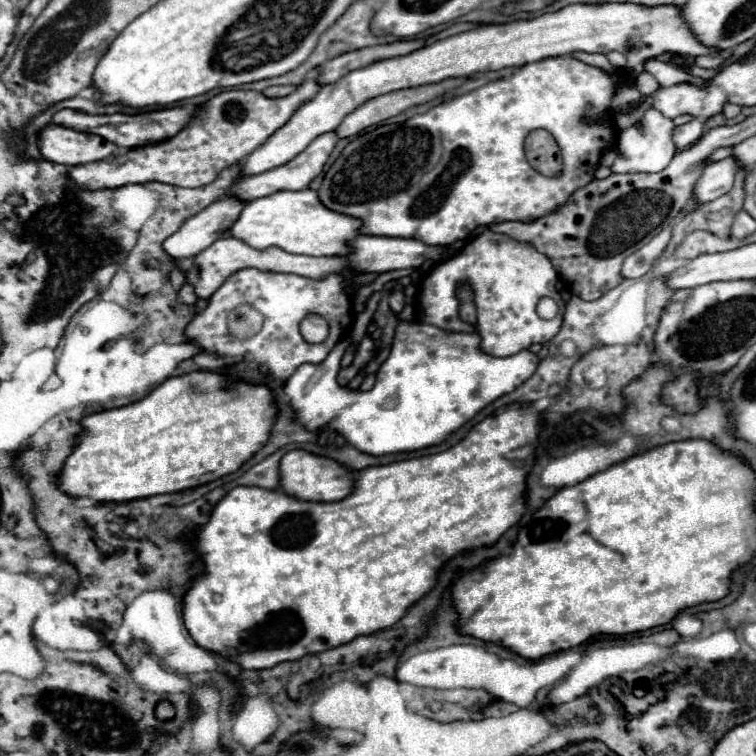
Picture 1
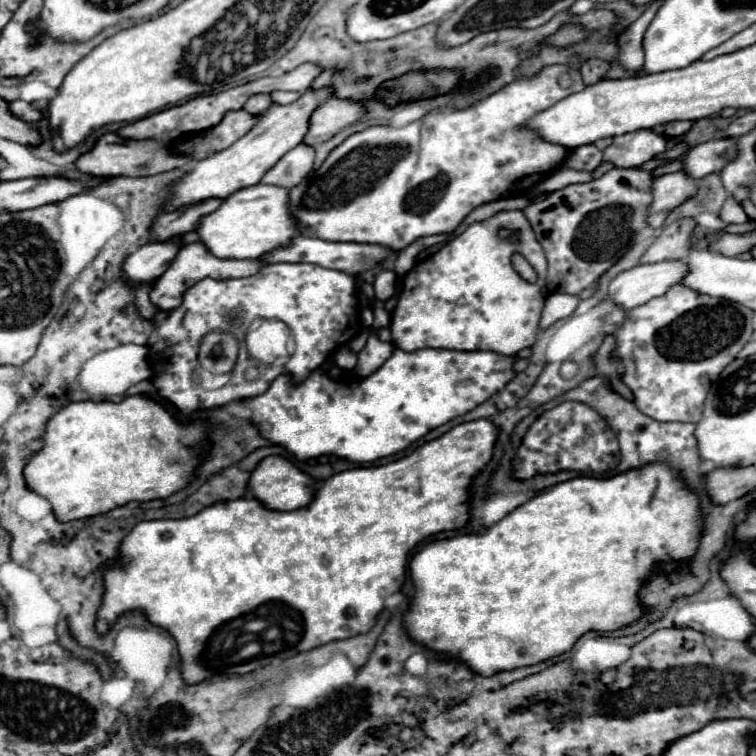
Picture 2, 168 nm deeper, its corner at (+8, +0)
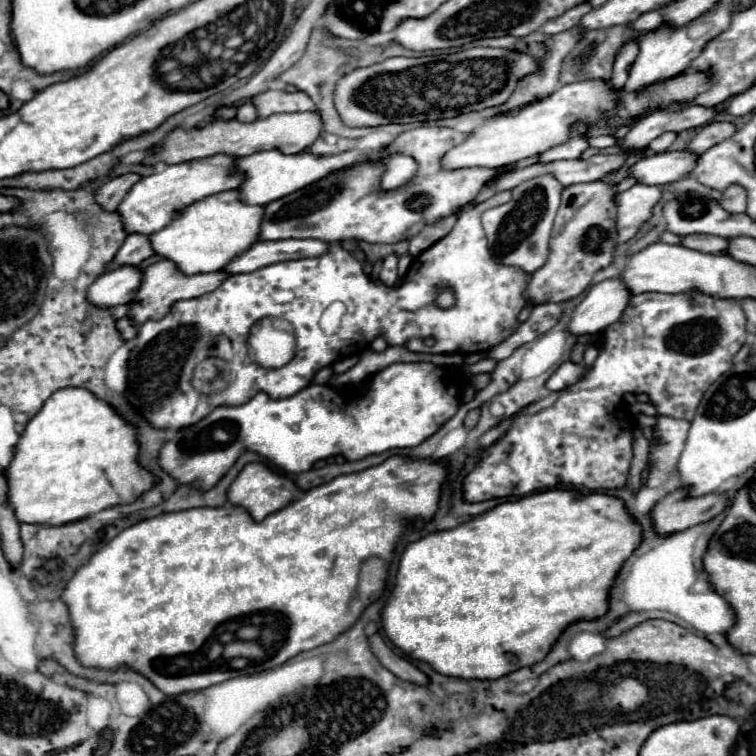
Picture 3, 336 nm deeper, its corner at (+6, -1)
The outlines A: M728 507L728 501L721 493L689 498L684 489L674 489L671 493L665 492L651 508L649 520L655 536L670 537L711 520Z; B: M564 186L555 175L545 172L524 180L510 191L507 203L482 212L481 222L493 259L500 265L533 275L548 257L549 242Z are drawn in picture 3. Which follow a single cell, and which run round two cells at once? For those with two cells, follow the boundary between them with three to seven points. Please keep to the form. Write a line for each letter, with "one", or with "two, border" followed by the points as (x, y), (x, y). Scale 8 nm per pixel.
A: one
B: one

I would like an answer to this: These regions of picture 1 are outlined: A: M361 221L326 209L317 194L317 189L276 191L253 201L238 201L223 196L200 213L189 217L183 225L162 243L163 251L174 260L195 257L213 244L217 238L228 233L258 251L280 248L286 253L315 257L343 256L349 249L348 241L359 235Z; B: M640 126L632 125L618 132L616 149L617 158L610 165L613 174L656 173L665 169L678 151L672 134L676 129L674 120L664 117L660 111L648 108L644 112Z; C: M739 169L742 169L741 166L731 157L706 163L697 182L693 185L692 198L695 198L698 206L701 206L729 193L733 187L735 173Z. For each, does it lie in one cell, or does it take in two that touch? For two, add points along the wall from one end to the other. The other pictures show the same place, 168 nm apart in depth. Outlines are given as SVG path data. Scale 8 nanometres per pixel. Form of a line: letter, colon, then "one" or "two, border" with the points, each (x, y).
A: two, border (245, 202), (229, 226), (228, 232)
B: one
C: one

